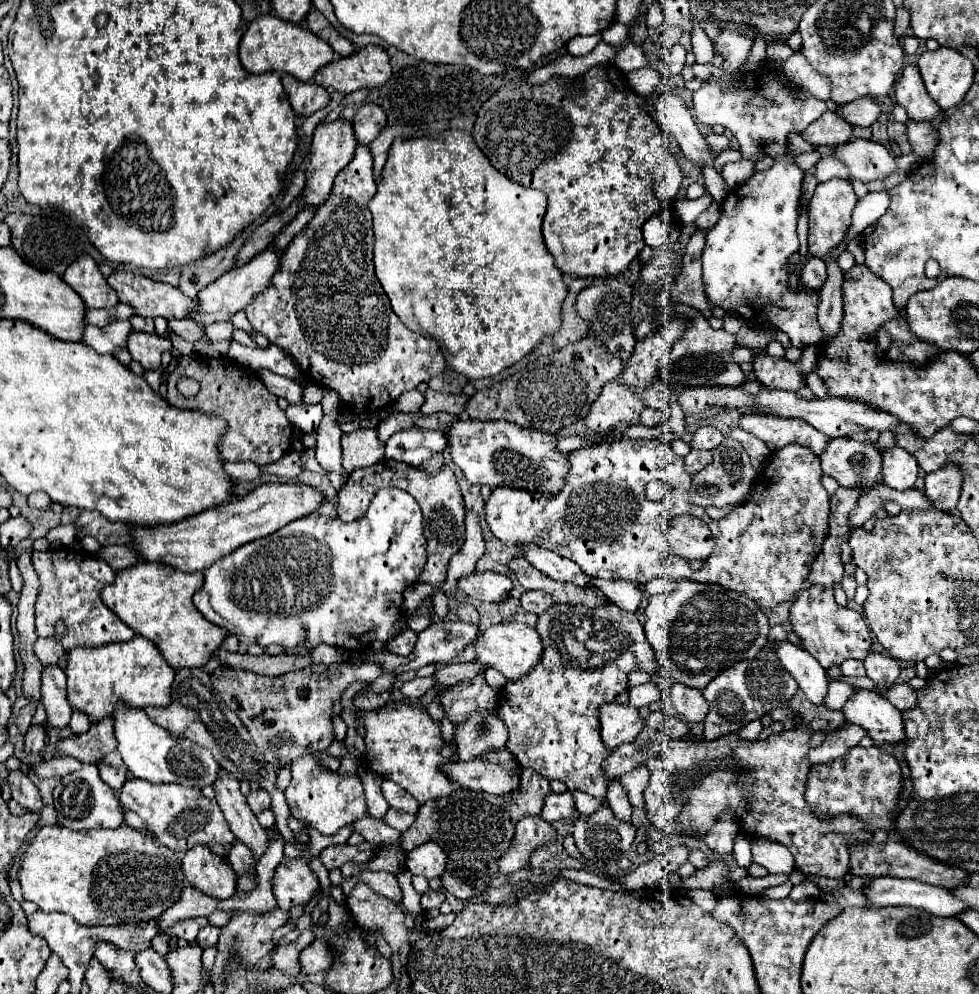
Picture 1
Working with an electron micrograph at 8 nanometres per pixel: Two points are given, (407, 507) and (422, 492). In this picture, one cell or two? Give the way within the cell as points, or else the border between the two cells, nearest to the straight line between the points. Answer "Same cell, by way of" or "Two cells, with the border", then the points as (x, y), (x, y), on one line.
Two cells, with the border (355, 521), (360, 520), (367, 513), (368, 507), (379, 490), (390, 487), (405, 490), (406, 493), (415, 498), (421, 509), (427, 558)

